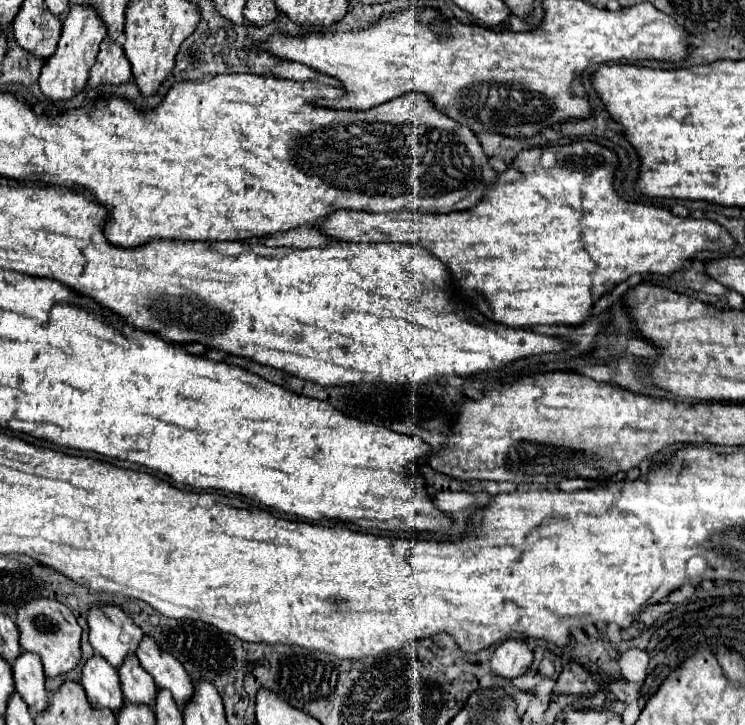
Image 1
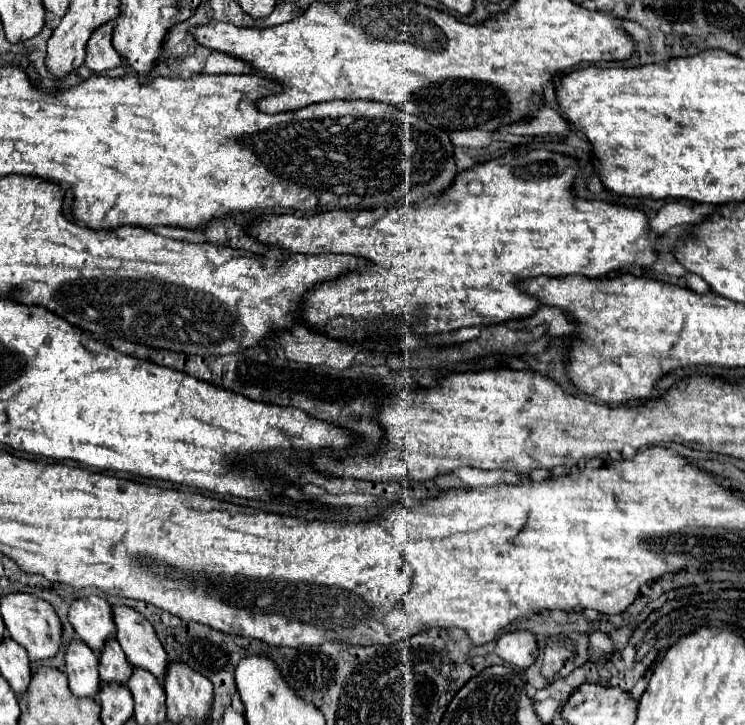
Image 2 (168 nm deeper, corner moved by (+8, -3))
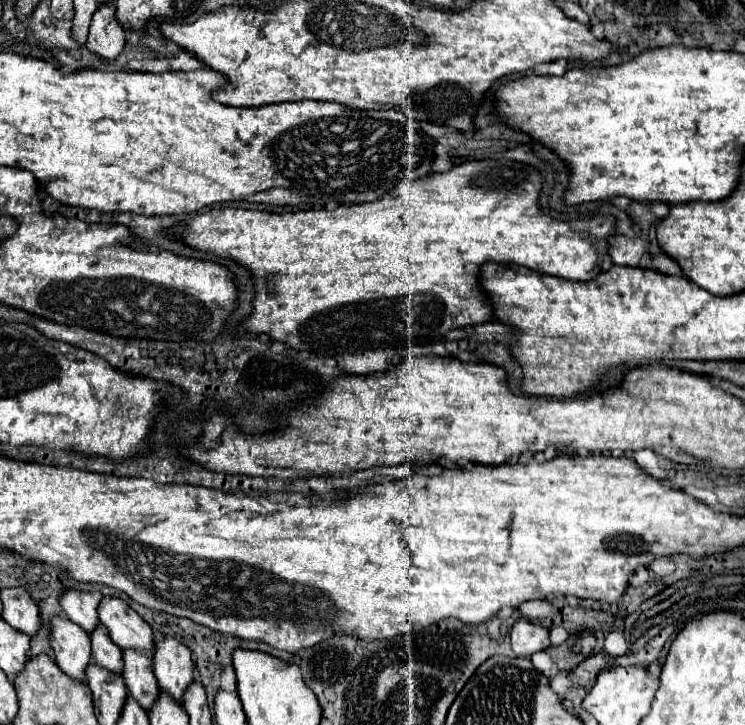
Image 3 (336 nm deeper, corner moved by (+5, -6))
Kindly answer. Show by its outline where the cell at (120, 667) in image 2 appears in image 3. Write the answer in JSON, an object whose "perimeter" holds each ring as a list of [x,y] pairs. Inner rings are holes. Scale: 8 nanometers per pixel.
{"perimeter":[[[97,624],[95,630],[89,634],[91,638],[91,652],[93,652],[93,662],[115,672],[121,674],[123,670],[123,658],[121,658],[121,650],[119,646],[113,644],[113,640],[107,634],[107,628],[103,624]]]}

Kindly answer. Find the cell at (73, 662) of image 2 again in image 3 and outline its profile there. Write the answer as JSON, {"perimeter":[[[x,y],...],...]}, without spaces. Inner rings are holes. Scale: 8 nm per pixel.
{"perimeter":[[[53,616],[51,626],[49,626],[49,644],[55,652],[55,662],[57,666],[73,680],[85,680],[85,668],[91,662],[91,640],[89,634],[77,626],[75,622],[71,622],[69,618],[61,618],[61,616]]]}

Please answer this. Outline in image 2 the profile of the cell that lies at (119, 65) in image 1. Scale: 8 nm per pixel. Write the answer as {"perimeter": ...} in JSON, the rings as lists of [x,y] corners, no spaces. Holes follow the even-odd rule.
{"perimeter":[[[112,21],[98,27],[86,45],[86,67],[94,73],[104,73],[122,65],[120,55],[112,47],[112,29]]]}

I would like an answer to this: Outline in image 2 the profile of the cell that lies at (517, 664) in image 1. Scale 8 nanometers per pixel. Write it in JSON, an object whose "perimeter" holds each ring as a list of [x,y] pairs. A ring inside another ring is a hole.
{"perimeter":[[[508,631],[496,641],[496,655],[514,669],[528,669],[538,657],[538,643],[530,631]]]}

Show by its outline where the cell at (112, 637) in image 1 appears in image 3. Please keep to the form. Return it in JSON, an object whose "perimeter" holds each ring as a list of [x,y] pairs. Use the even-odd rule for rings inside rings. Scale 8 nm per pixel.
{"perimeter":[[[65,590],[59,596],[59,606],[63,608],[65,616],[79,624],[85,632],[93,632],[97,626],[97,606],[101,594],[99,592],[79,592],[79,590]]]}

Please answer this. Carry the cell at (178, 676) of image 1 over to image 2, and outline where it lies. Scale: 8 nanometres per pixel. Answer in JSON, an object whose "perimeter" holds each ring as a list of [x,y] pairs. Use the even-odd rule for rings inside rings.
{"perimeter":[[[114,605],[116,639],[122,645],[130,665],[142,667],[164,681],[168,659],[162,643],[158,641],[152,625],[134,609],[124,605]]]}

